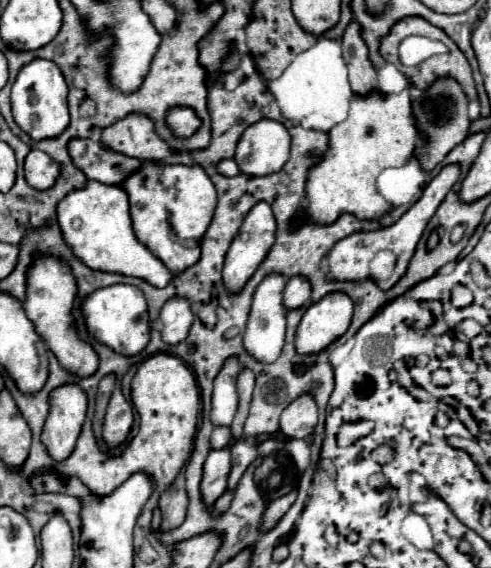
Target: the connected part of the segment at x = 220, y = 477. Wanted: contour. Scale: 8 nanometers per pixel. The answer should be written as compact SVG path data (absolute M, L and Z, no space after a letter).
M229 447L211 449L203 465L203 481L201 481L201 495L207 505L215 503L215 499L227 489L229 471L231 471Z

